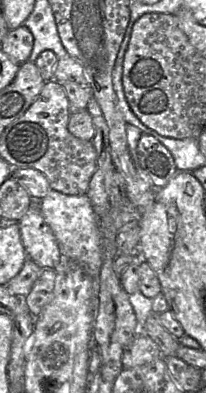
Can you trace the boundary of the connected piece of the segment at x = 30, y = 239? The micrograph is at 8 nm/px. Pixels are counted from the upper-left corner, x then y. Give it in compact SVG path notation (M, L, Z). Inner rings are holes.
M37 201L33 202L17 224L28 258L43 269L56 269L63 265L63 257L57 240L45 221Z

